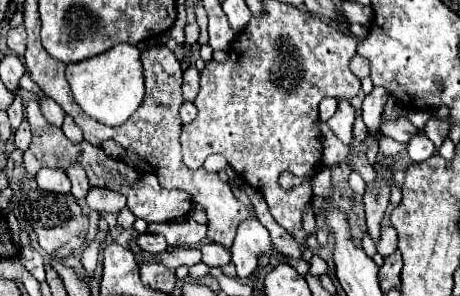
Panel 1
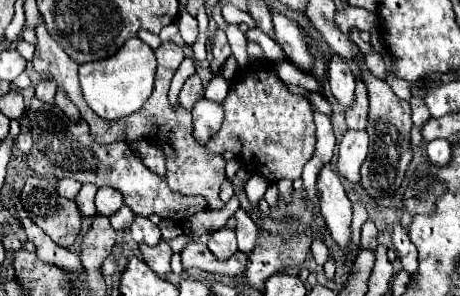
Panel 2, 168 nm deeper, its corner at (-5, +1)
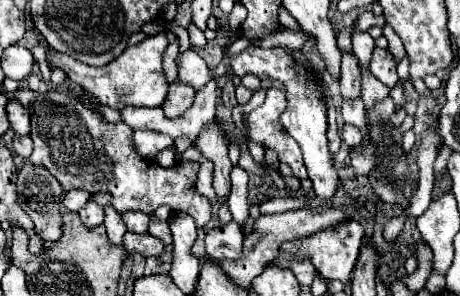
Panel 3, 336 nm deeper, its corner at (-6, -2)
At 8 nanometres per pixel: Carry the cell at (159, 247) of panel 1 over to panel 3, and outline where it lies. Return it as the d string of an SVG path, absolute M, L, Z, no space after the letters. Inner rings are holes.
M127 210L127 212L121 212L121 220L125 222L127 230L129 232L135 232L135 234L143 234L147 232L147 224L149 224L149 216L145 212L135 212L135 210Z

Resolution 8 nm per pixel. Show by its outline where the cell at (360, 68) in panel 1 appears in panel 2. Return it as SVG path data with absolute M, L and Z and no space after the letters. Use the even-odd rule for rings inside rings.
M370 53L370 55L366 55L366 67L368 67L368 71L374 75L374 77L384 77L384 73L386 73L386 67L384 67L384 61L382 61L382 57L378 55L378 53Z

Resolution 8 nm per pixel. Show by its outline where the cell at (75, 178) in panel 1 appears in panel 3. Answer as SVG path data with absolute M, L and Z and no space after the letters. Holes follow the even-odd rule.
M89 200L87 206L79 212L79 218L81 218L81 222L83 222L87 228L101 226L101 224L103 224L103 218L105 218L103 206L99 206L99 204L95 204L93 200Z

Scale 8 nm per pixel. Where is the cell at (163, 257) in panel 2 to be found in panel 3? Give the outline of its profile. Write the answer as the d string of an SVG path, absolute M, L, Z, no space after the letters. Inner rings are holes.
M127 232L123 236L123 246L129 252L139 252L141 256L155 256L155 258L159 258L165 248L163 242L151 234L133 234L133 232Z

